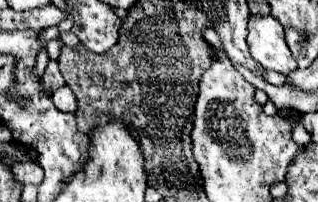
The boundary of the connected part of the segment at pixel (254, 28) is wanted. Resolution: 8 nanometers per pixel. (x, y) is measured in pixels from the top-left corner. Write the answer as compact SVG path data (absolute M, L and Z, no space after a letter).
M249 16L247 44L251 56L265 68L275 72L291 72L297 68L291 50L285 44L283 26L273 16Z

